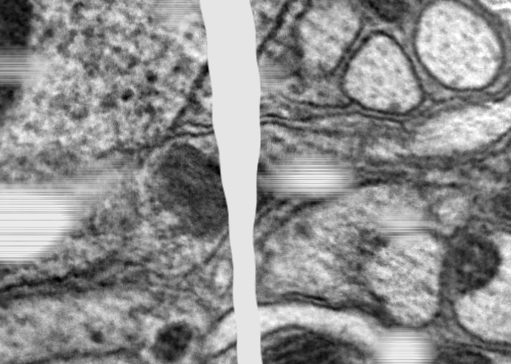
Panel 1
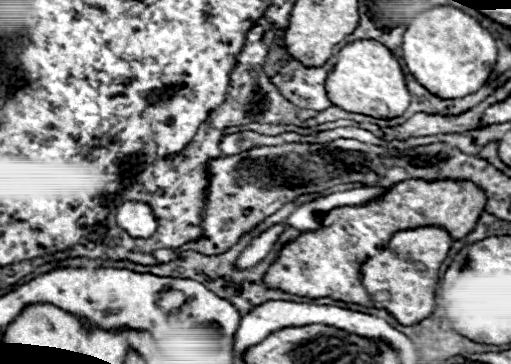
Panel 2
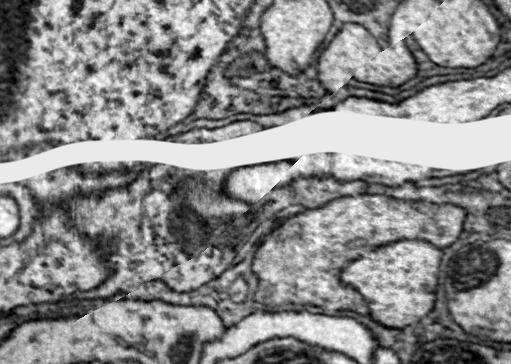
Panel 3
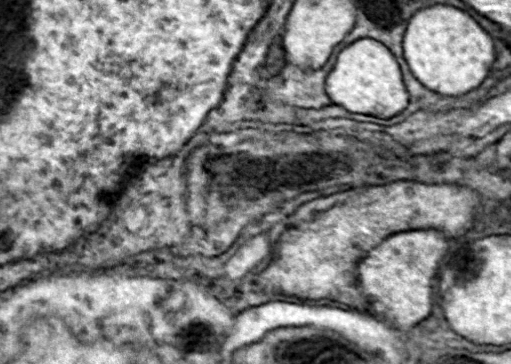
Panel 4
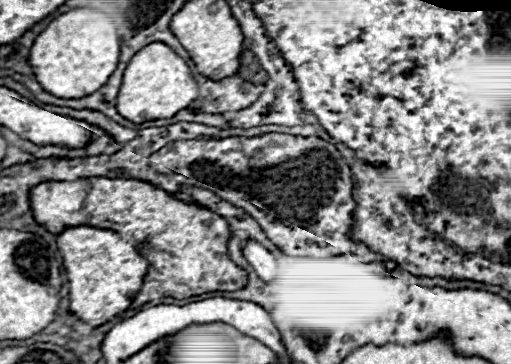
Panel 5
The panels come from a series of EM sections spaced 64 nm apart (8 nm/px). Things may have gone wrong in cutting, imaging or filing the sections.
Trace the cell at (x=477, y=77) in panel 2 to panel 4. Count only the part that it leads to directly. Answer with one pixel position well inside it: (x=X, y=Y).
(x=446, y=50)

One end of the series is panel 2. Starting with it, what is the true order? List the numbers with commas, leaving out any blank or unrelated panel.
2, 4, 5, 1, 3

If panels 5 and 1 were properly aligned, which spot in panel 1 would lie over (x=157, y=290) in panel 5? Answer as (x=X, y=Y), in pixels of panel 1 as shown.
(x=357, y=292)

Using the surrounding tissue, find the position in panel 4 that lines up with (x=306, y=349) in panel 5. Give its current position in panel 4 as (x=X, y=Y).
(x=192, y=354)

